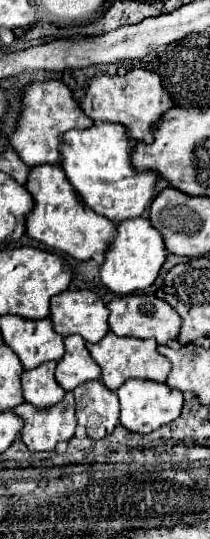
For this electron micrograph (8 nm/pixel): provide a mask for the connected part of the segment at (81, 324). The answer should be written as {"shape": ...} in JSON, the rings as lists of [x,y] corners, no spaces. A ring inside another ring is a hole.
{"shape":[[[65,290],[51,298],[51,324],[61,336],[81,334],[87,342],[99,342],[107,334],[109,310],[103,300],[91,290]]]}

